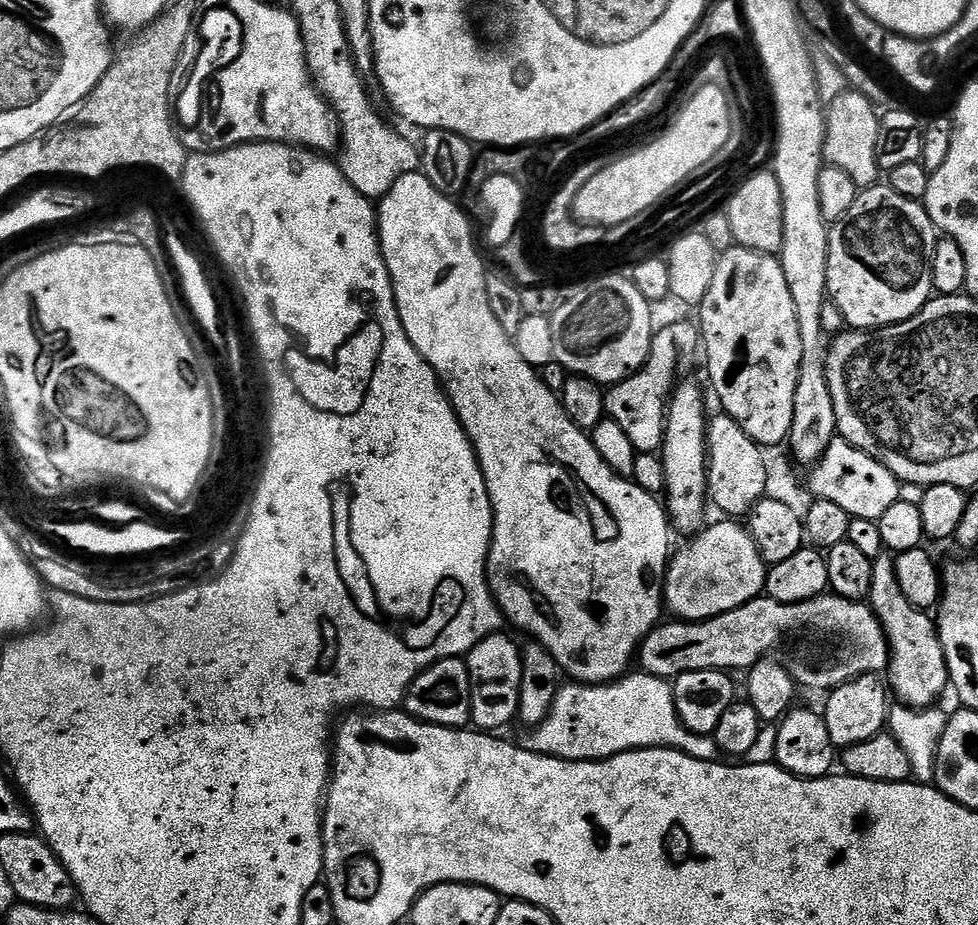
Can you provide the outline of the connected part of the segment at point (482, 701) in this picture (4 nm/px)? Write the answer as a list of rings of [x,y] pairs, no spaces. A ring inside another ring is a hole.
[[[499,632],[482,639],[466,659],[471,678],[471,723],[481,731],[494,732],[519,713],[523,655],[521,649]]]

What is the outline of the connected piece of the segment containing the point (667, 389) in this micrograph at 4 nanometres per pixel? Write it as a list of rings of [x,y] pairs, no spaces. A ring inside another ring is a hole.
[[[692,321],[672,322],[653,333],[651,352],[644,367],[639,372],[619,383],[609,387],[604,395],[604,409],[607,417],[618,423],[622,430],[630,437],[639,453],[655,453],[661,449],[664,440],[664,426],[666,423],[666,399],[671,397],[678,382],[678,367],[682,370],[692,364],[692,360],[700,350],[699,327]]]

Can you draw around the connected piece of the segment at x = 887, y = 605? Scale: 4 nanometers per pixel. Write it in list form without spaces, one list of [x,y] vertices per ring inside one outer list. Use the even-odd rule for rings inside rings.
[[[881,554],[877,560],[872,562],[874,566],[874,574],[870,578],[870,594],[867,598],[867,603],[870,605],[872,613],[877,616],[880,620],[880,624],[884,627],[884,633],[886,634],[886,638],[888,639],[888,667],[886,669],[886,680],[890,685],[890,692],[893,697],[901,705],[910,708],[930,708],[933,707],[937,703],[936,699],[939,698],[940,695],[943,694],[944,691],[949,691],[950,681],[948,679],[948,667],[946,666],[946,658],[944,657],[944,651],[942,650],[942,642],[940,641],[940,633],[938,631],[938,624],[935,619],[932,620],[927,611],[922,608],[915,608],[913,604],[910,602],[910,598],[906,598],[906,594],[902,594],[902,586],[898,586],[898,574],[896,573],[896,562],[895,559],[891,555]]]

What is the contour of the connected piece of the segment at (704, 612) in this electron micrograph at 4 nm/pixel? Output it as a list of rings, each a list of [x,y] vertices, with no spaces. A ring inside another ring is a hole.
[[[720,518],[717,524],[709,523],[703,530],[695,533],[692,540],[680,553],[671,557],[668,573],[664,575],[664,602],[667,611],[672,611],[673,617],[684,622],[709,620],[740,608],[746,602],[757,599],[765,591],[768,583],[769,565],[764,563],[762,554],[748,533],[743,523],[732,518]]]

